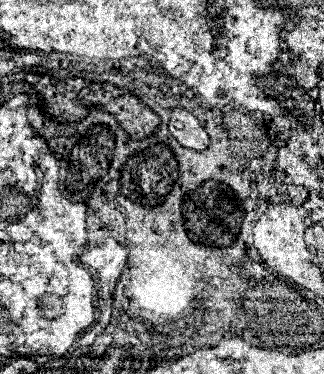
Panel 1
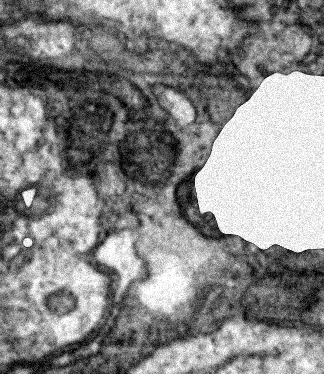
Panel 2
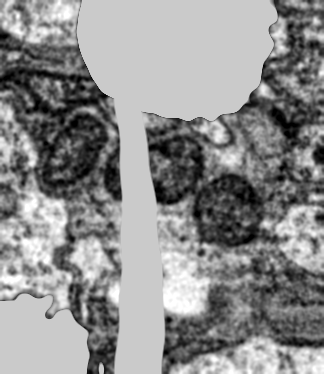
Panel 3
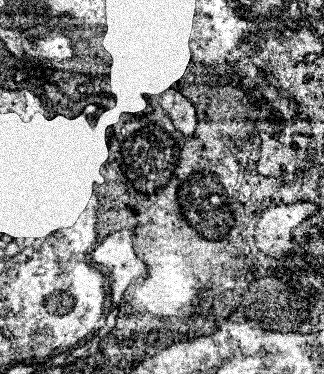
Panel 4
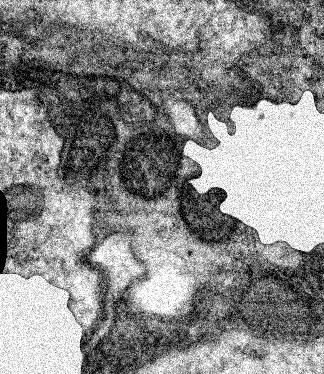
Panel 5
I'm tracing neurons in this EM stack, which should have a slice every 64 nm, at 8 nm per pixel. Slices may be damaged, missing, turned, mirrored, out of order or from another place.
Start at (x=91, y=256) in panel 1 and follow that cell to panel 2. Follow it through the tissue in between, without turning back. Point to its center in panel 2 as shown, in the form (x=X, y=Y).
(x=118, y=251)

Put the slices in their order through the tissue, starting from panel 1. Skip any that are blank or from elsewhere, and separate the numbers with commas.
1, 3, 5, 4, 2

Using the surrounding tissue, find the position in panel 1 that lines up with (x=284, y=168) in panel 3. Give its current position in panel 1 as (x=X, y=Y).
(x=262, y=168)

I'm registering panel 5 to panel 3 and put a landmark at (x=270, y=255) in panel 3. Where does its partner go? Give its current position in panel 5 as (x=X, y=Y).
(x=248, y=255)

